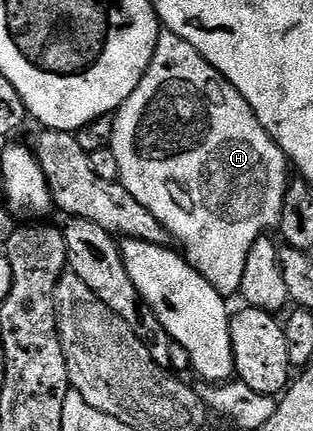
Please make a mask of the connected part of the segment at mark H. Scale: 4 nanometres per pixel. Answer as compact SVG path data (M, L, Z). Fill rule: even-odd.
M163 29L159 33L156 52L140 84L136 84L132 96L128 96L125 104L118 107L113 119L114 131L108 148L115 154L116 164L119 165L118 181L122 183L125 190L132 192L132 196L136 196L136 200L140 200L140 204L144 204L144 208L148 208L148 212L152 212L152 216L156 216L156 220L160 220L160 224L169 232L171 239L183 246L181 249L190 265L196 267L222 295L237 295L242 288L244 264L248 260L248 252L252 250L252 244L256 244L256 240L270 230L273 231L280 220L284 192L288 185L286 153L274 143L264 124L260 124L260 120L254 115L254 109L250 107L248 100L244 100L244 96L236 92L236 88L230 81L216 68L212 68L212 64L208 64L208 60L204 60L204 56L200 56L200 52L196 52L196 48L188 44L188 40L176 36L168 29Z

